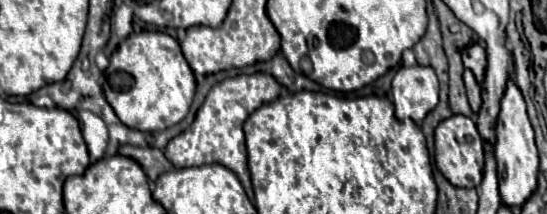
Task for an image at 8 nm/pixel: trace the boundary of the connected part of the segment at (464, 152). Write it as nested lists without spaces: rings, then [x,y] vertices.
[[[451,116],[443,120],[435,128],[435,164],[439,172],[459,188],[477,188],[483,180],[483,166],[485,166],[485,154],[483,154],[483,140],[479,136],[479,130],[473,122],[473,118],[467,116]]]

